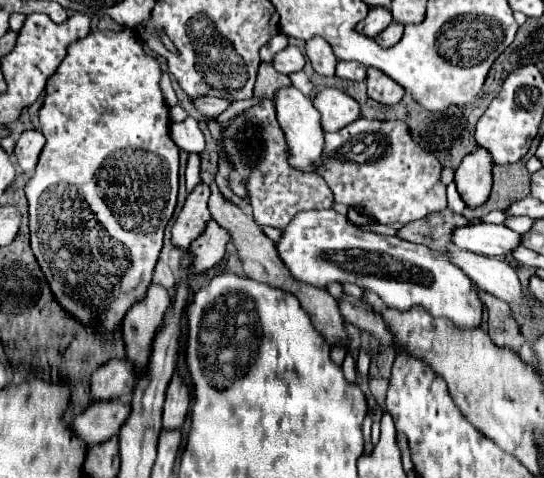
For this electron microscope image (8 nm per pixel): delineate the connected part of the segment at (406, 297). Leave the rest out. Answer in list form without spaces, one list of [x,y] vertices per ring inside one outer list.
[[[309,210],[301,212],[289,222],[289,226],[281,232],[281,238],[277,240],[277,254],[283,260],[283,264],[289,268],[291,276],[297,282],[327,290],[329,284],[339,282],[351,282],[361,288],[373,290],[383,298],[387,306],[393,306],[397,310],[409,310],[409,306],[423,306],[431,316],[435,318],[449,318],[459,328],[477,328],[481,324],[483,316],[483,302],[477,296],[475,286],[469,282],[469,278],[451,262],[445,258],[439,258],[435,252],[431,252],[427,246],[411,244],[407,240],[401,240],[399,236],[381,236],[373,232],[363,232],[361,228],[353,226],[347,216],[335,212],[335,210]]]

